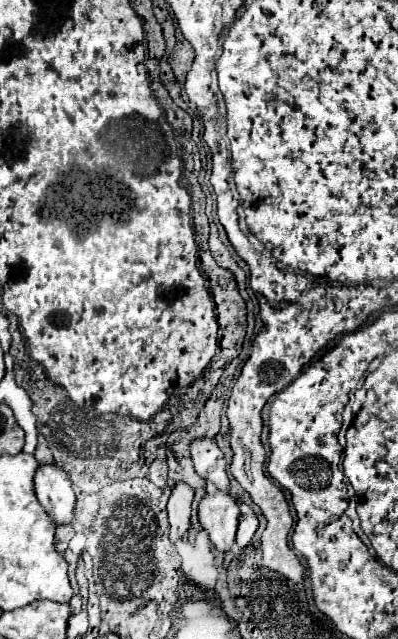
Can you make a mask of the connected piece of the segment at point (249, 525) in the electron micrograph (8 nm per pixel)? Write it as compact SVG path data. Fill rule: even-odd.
M241 504L241 518L239 518L239 530L237 530L237 540L235 540L239 548L245 548L251 542L257 526L259 522L257 522L255 512L247 504Z

